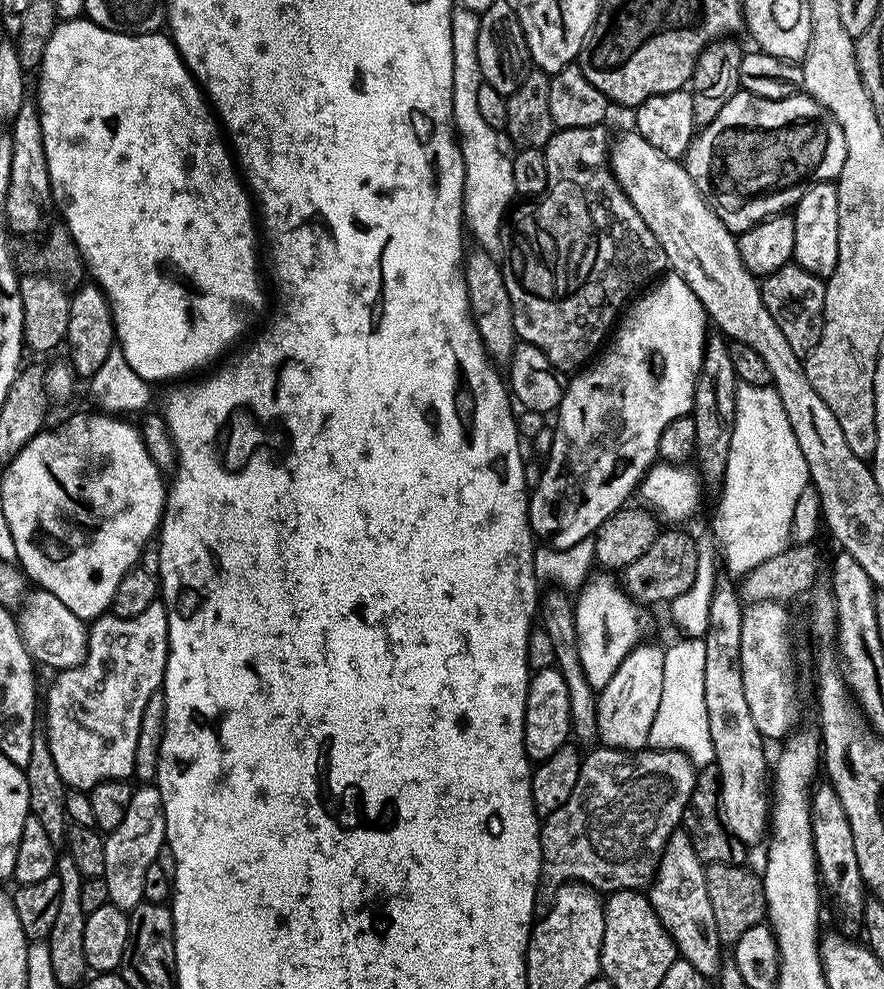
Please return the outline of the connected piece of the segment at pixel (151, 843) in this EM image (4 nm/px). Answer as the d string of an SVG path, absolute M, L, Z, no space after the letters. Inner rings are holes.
M148 782L137 787L128 800L124 810L122 826L107 833L106 870L103 878L108 891L108 903L125 910L137 908L144 900L142 885L146 879L146 870L156 863L158 850L166 843L166 818L164 817L164 795L155 783Z

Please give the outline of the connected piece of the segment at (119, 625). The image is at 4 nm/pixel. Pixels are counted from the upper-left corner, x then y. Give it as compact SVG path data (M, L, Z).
M155 602L142 614L132 618L120 618L111 614L96 617L88 624L88 658L76 668L65 668L57 671L48 688L48 728L46 735L48 745L54 754L54 766L58 766L58 774L62 774L62 782L69 789L87 792L104 780L128 780L136 770L138 754L138 726L142 726L142 710L146 710L146 702L150 702L150 694L161 691L164 682L164 671L168 661L168 611L163 603Z

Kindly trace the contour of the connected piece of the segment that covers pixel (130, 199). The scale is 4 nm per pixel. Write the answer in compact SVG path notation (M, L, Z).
M87 18L66 20L57 23L54 34L50 34L38 75L40 85L34 88L34 103L42 122L42 142L46 146L52 200L60 207L59 219L68 227L68 233L80 248L87 275L108 296L112 324L116 327L115 343L124 352L130 368L149 382L176 382L199 373L196 372L199 368L207 369L215 365L225 353L241 343L244 312L260 312L264 308L264 288L260 285L260 268L256 265L258 220L254 215L249 189L234 163L229 141L218 123L218 117L203 88L196 83L192 71L184 64L171 35L159 31L132 36L128 32L106 30Z

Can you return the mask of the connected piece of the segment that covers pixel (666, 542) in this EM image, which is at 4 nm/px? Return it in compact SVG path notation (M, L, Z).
M684 530L661 531L656 537L654 546L638 558L638 562L631 564L629 568L623 569L622 584L629 596L641 605L664 604L667 605L674 598L686 594L694 582L694 574L698 570L698 558L700 552L696 544L687 536Z

